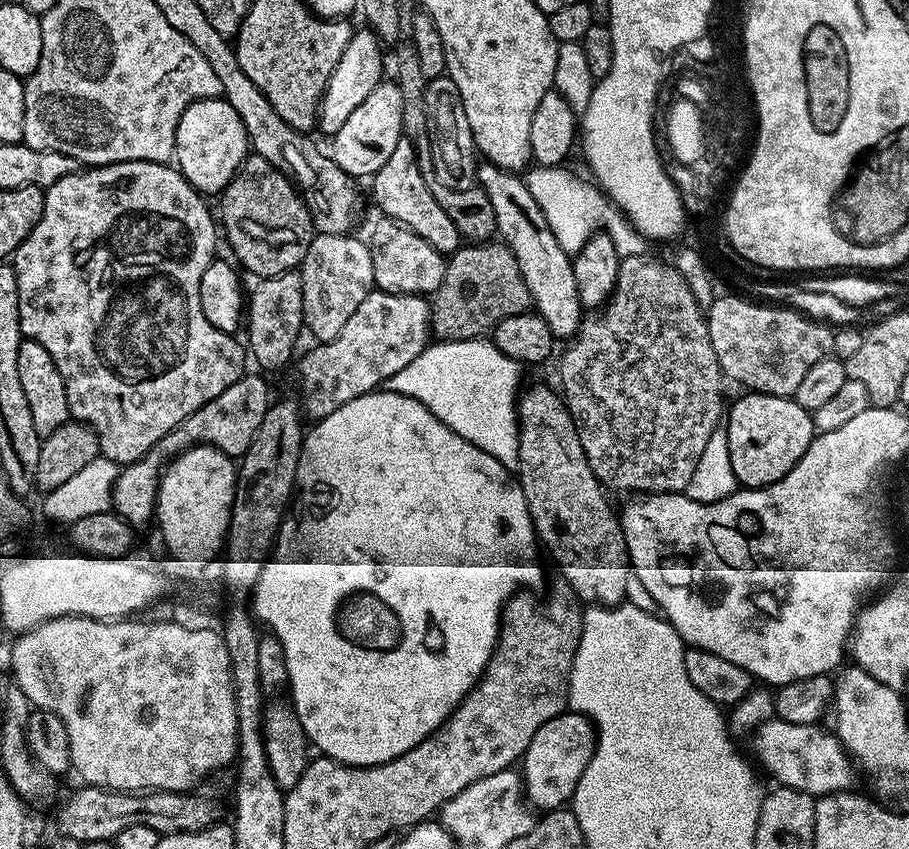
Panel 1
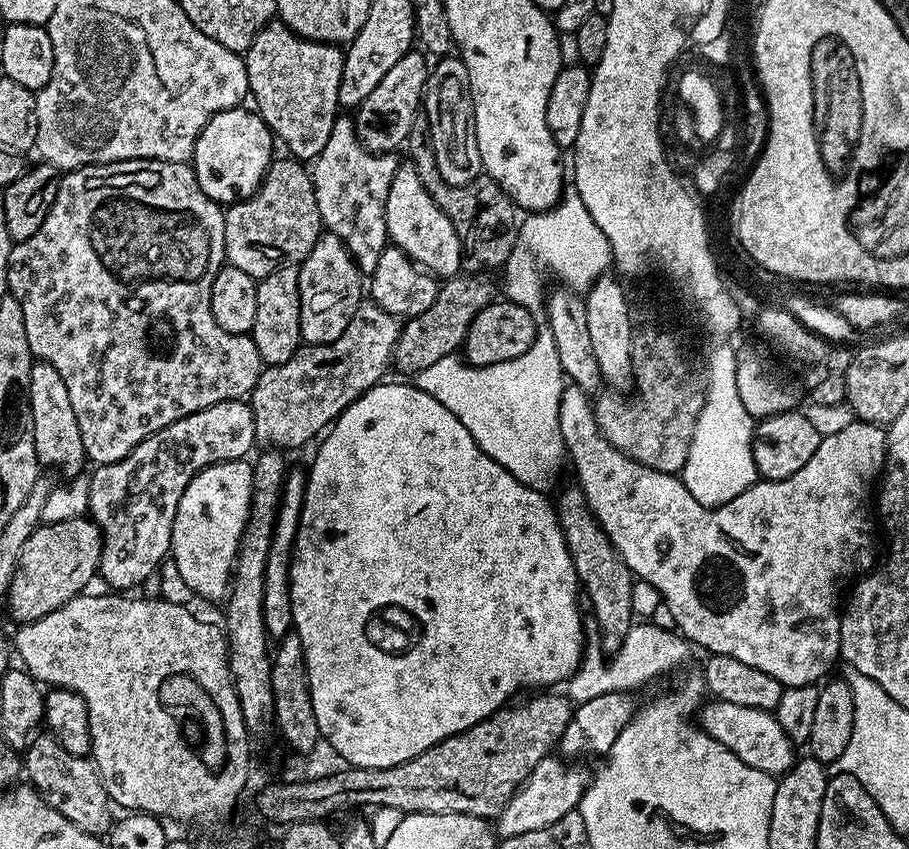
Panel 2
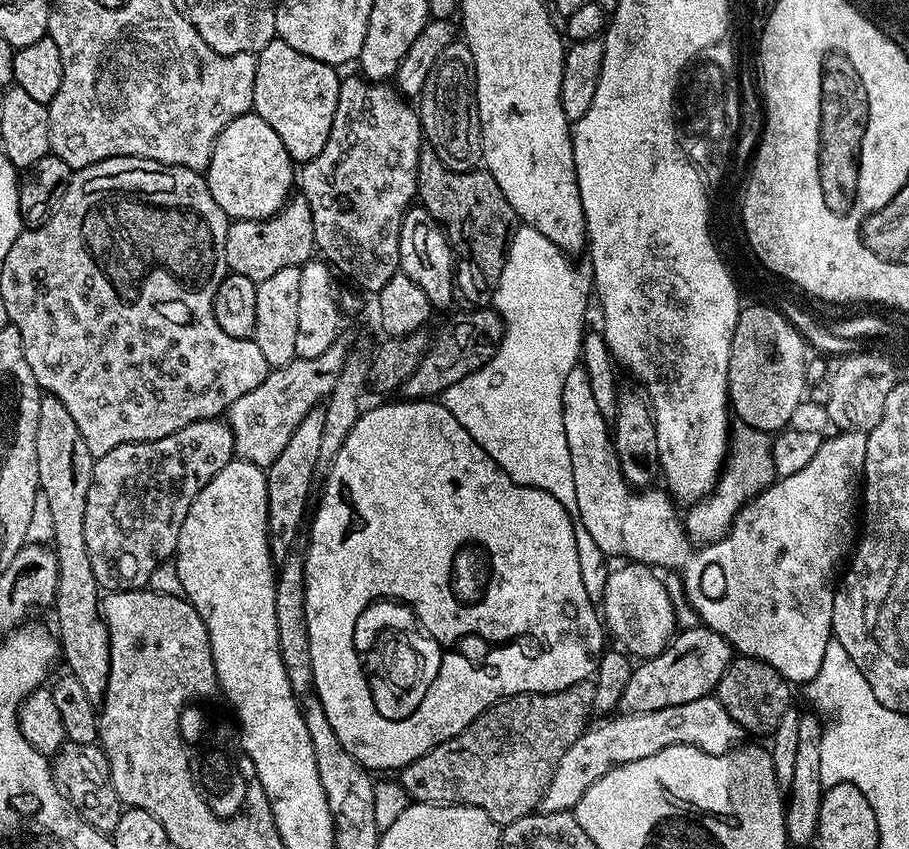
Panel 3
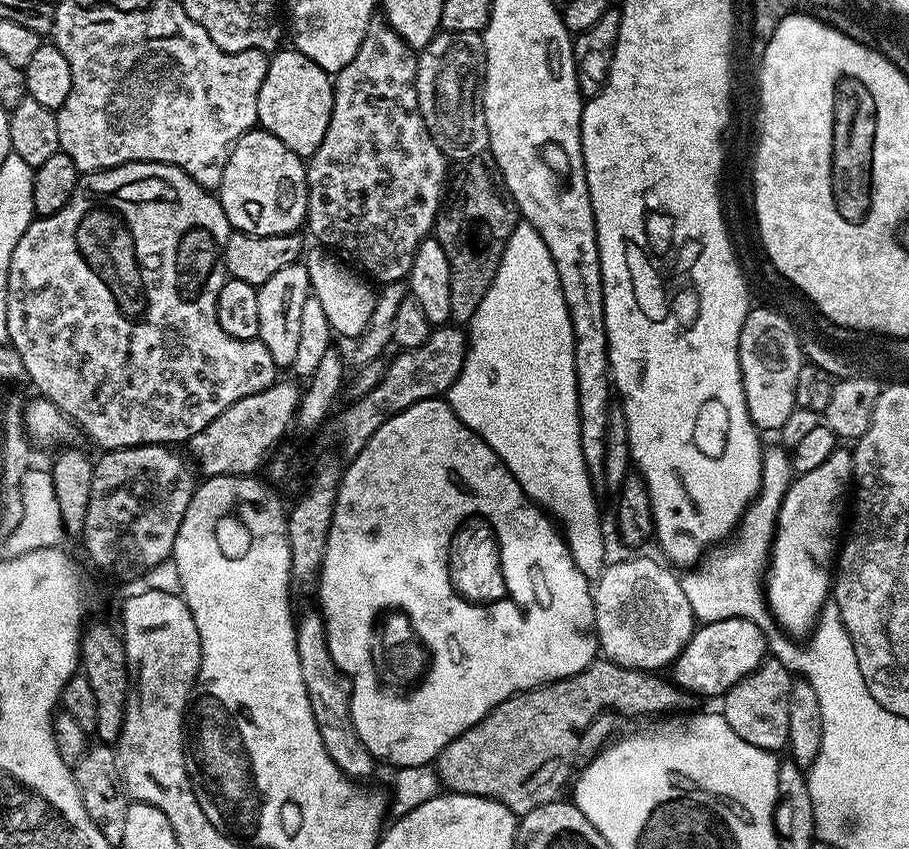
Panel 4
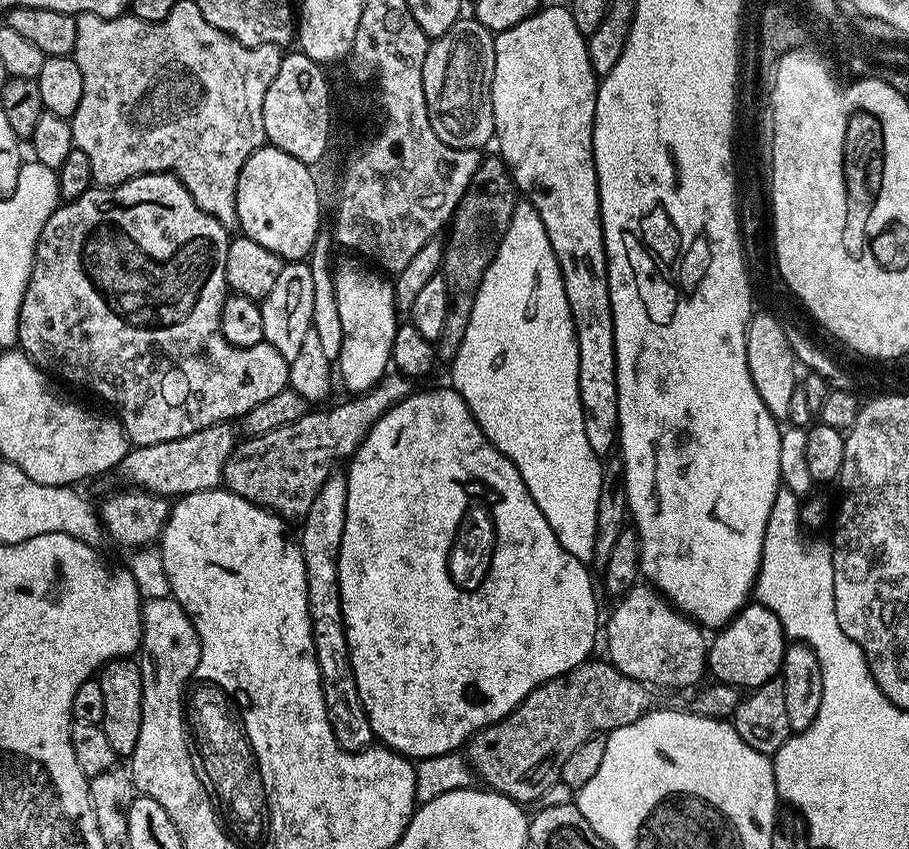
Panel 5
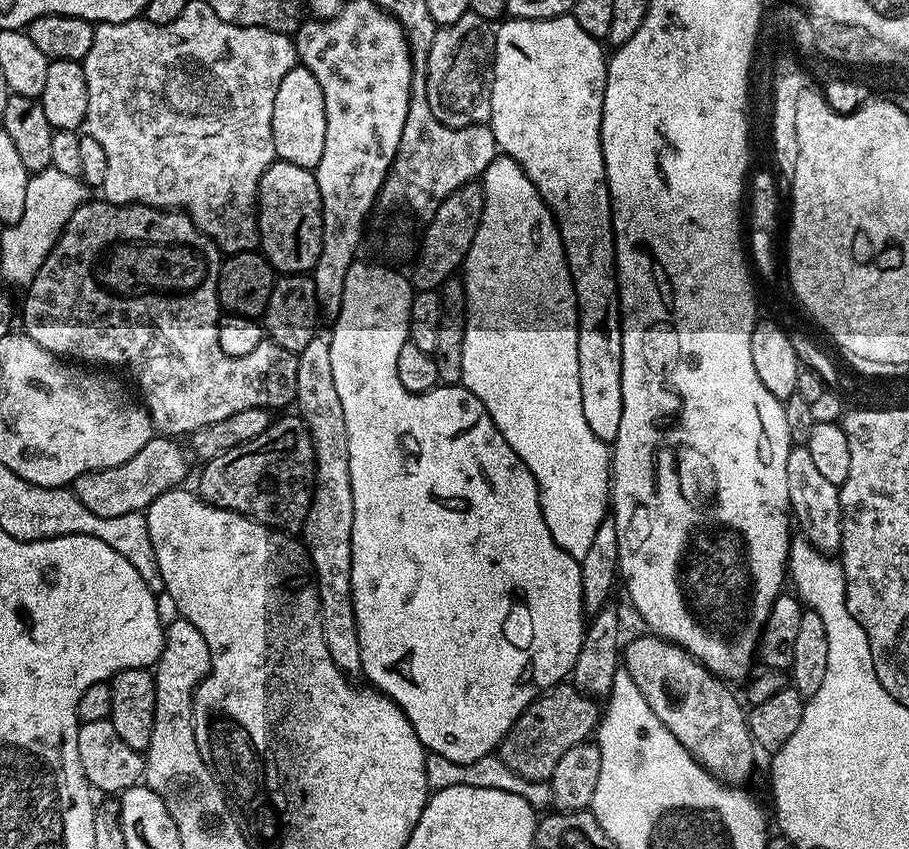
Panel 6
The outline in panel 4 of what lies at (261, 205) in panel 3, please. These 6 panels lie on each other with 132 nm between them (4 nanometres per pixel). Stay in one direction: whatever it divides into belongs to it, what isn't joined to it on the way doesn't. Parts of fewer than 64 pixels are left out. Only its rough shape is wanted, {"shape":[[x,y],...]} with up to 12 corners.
{"shape":[[257,126],[234,142],[218,199],[235,231],[295,233],[308,170]]}

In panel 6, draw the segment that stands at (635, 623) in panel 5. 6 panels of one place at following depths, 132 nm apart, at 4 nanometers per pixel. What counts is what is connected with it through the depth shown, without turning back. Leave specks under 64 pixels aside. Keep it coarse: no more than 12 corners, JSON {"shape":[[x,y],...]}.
{"shape":[[655,634],[622,668],[662,726],[733,786],[757,749],[729,685]]}

